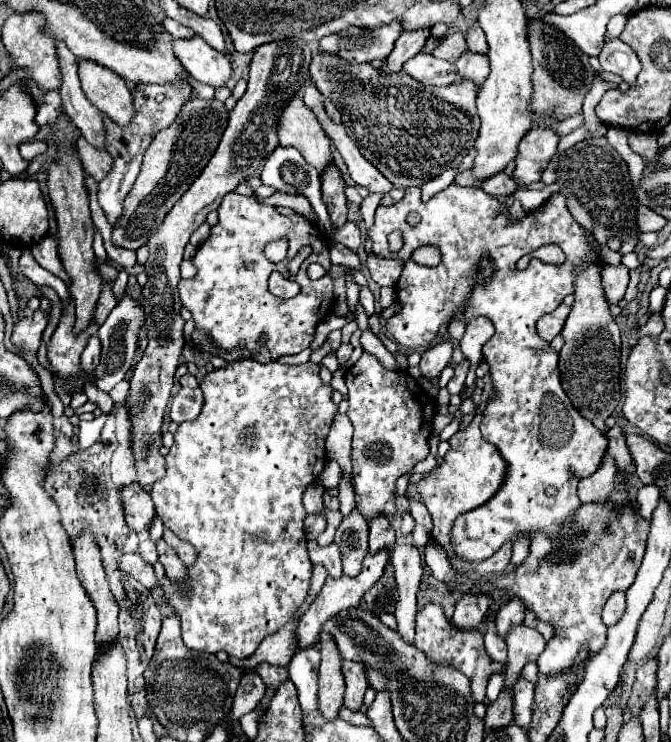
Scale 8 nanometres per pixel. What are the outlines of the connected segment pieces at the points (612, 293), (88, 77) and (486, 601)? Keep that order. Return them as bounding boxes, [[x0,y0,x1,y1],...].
[[601,266,629,304],[79,60,133,124],[451,594,491,630]]

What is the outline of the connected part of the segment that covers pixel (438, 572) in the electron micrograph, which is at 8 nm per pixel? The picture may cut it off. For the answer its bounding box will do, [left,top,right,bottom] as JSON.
[425,542,459,582]

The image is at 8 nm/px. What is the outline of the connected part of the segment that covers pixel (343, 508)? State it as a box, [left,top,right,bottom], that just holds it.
[337,476,356,516]

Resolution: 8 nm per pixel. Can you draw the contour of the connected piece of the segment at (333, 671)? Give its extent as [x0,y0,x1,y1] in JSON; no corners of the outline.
[319,632,345,720]

